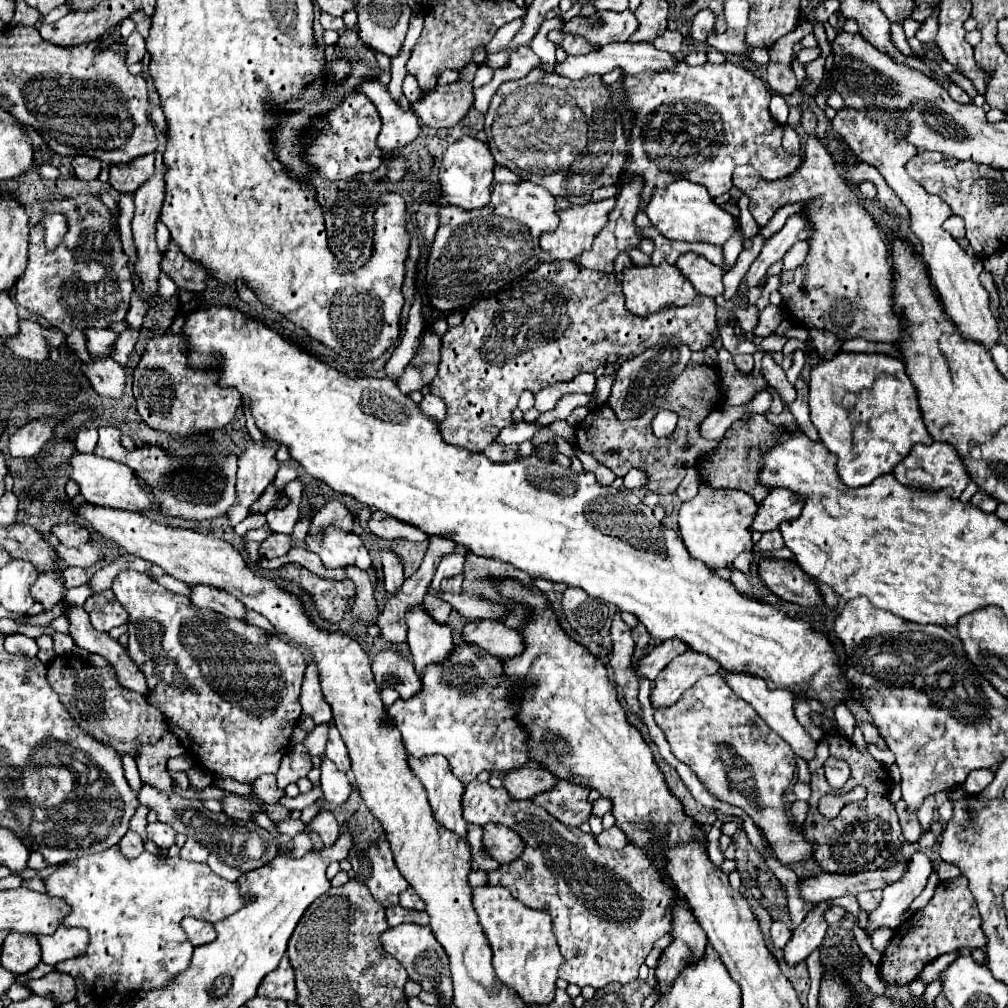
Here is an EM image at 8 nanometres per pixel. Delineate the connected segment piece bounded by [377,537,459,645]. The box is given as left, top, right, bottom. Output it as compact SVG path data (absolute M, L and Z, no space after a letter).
M429 537L429 547L427 547L427 553L425 553L425 559L423 559L421 567L417 569L415 575L411 575L409 579L405 579L403 587L401 587L397 593L393 593L393 595L387 599L385 607L383 607L383 613L381 613L381 619L379 619L377 625L383 629L383 631L381 631L381 637L383 637L385 641L389 641L391 645L399 645L399 643L403 643L403 641L407 639L405 613L409 613L413 607L417 607L417 605L423 603L423 597L427 595L427 585L431 583L439 561L441 561L445 555L455 553L455 551L459 551L459 545L453 545L453 541L445 541L445 537Z

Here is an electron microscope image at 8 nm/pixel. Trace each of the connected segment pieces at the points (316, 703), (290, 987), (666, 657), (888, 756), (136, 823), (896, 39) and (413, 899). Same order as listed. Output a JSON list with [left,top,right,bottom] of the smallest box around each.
[[299,663,331,723],[257,957,297,1001],[641,639,689,681],[867,743,895,767],[131,805,147,839],[891,23,915,57],[399,887,425,911]]

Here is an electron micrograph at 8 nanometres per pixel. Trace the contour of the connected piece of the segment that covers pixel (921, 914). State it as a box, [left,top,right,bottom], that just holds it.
[881,875,985,983]

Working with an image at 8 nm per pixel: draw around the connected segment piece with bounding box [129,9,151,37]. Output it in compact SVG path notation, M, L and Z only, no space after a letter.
M141 9L135 11L135 13L131 13L129 17L137 23L137 31L139 31L143 37L147 37L147 35L149 35L149 29L151 29L151 17L147 17Z

